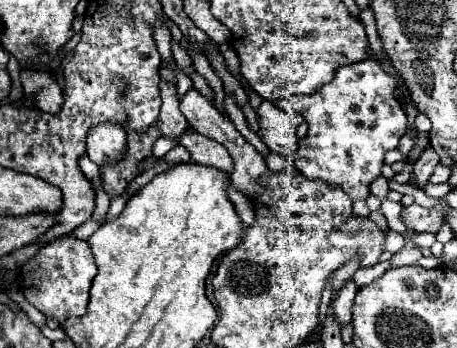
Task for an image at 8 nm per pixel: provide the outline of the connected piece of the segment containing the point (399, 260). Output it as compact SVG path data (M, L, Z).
M408 240L406 246L404 246L400 252L392 254L390 264L392 264L394 268L398 268L398 266L408 266L408 264L412 266L412 264L416 264L420 258L422 258L422 250L420 250L420 246L410 244L410 240Z

